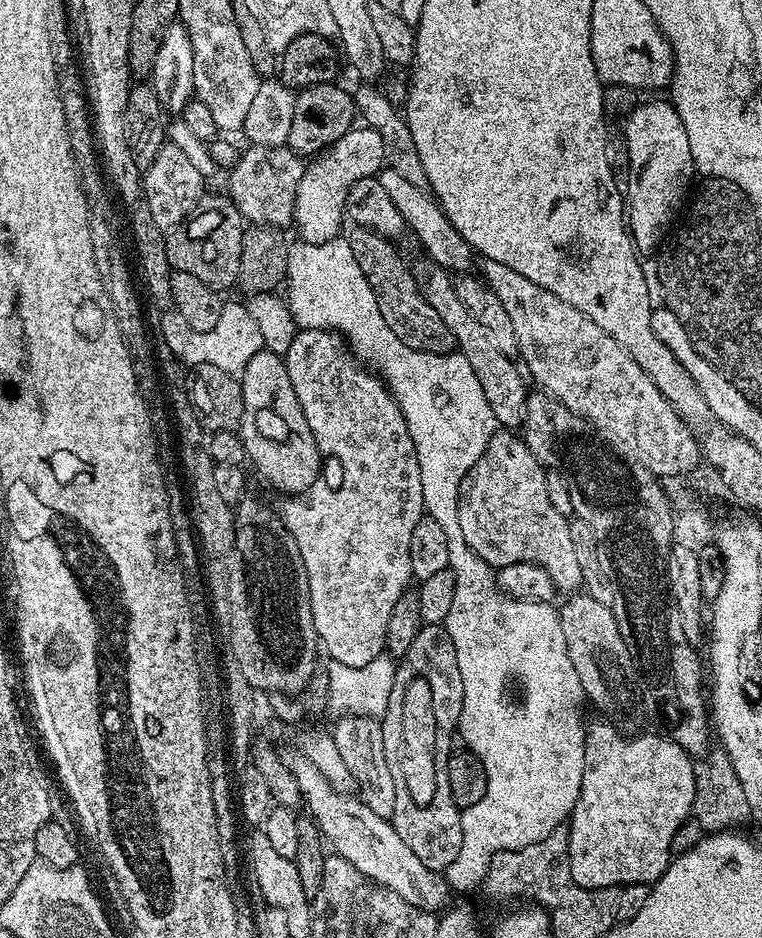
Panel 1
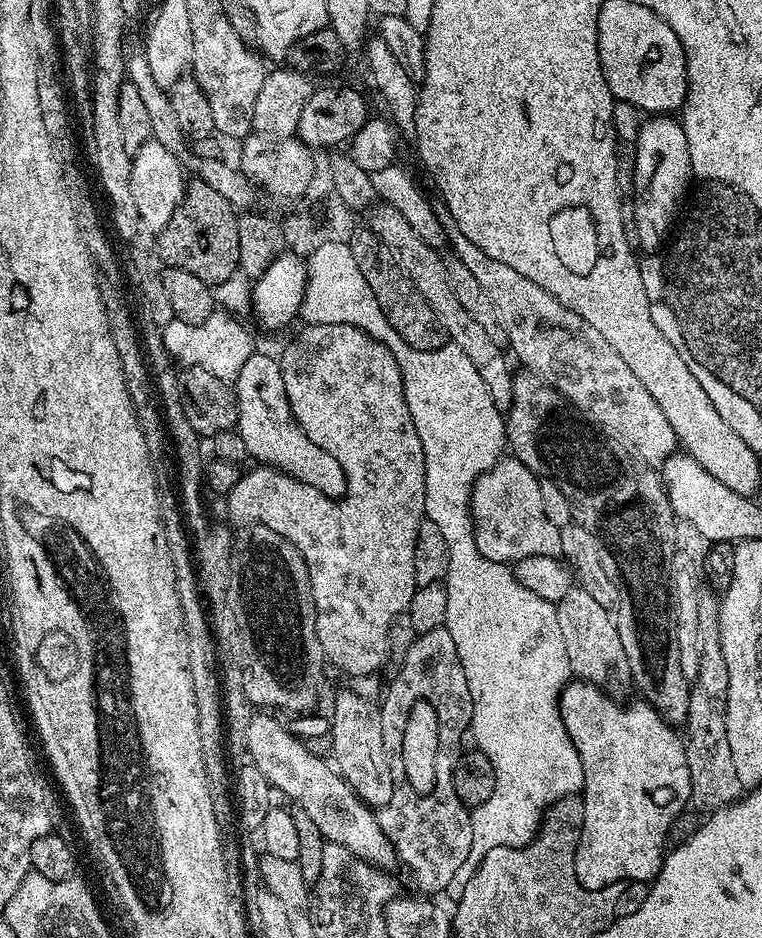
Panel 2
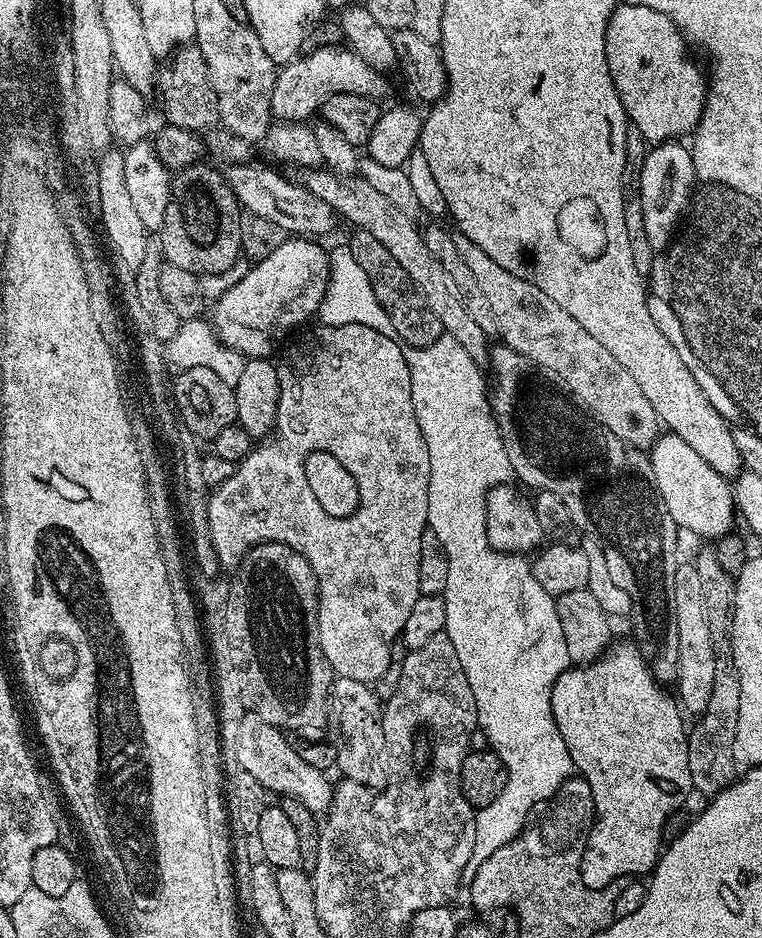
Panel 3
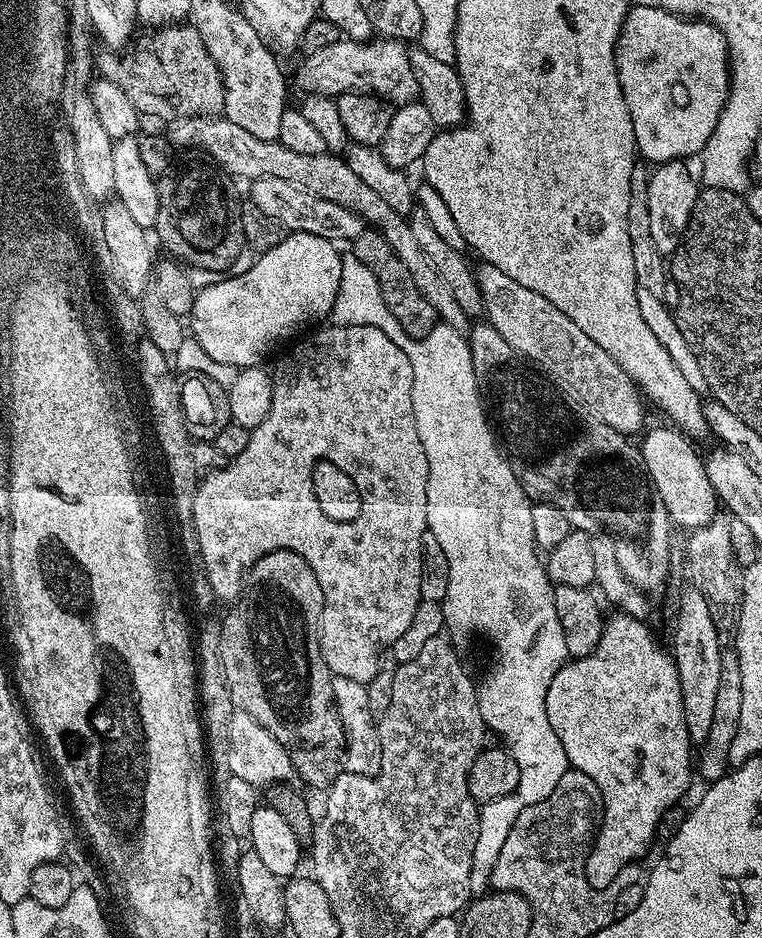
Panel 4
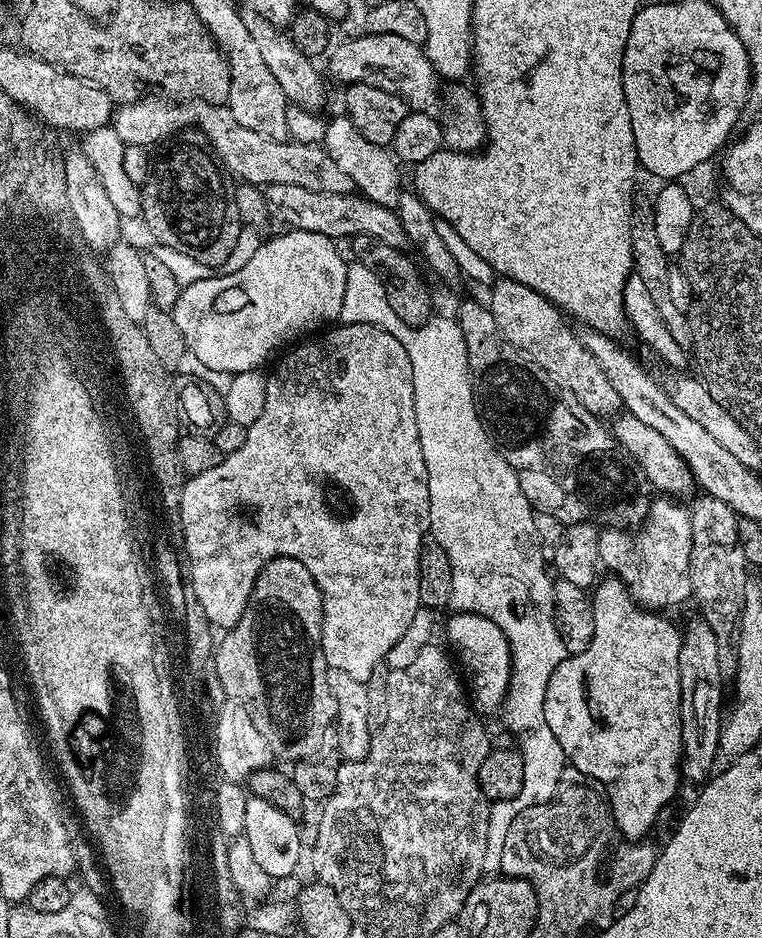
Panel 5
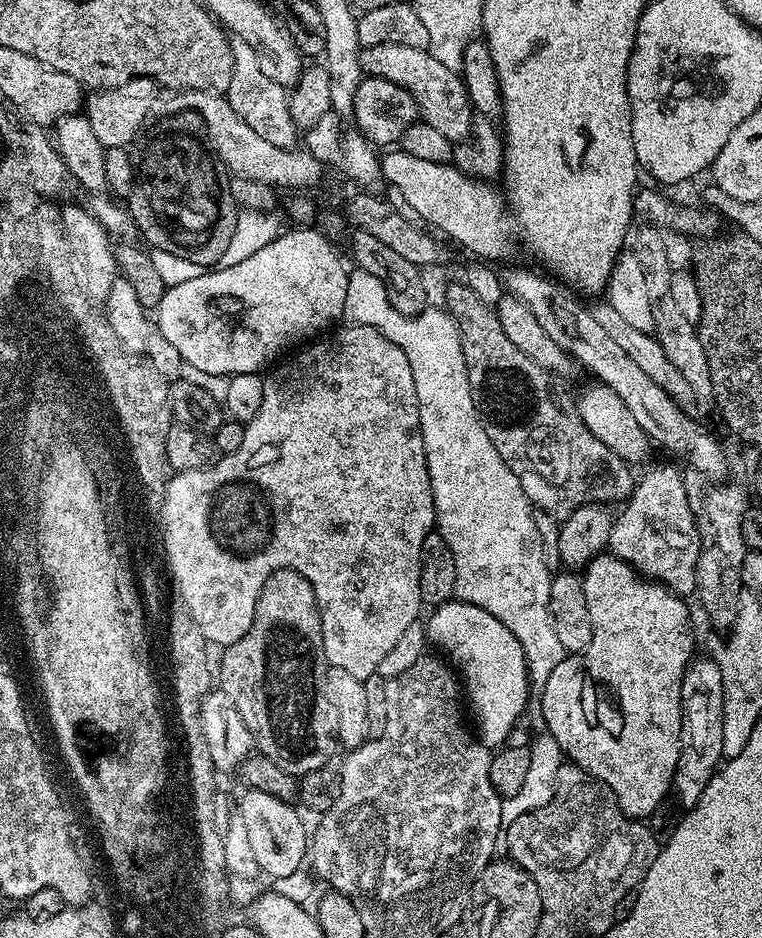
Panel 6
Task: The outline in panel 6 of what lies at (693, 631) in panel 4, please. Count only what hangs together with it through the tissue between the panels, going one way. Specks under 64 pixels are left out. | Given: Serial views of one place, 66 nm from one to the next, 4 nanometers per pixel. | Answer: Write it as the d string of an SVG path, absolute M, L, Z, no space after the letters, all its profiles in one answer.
M693 659L688 667L684 669L684 677L682 678L682 730L680 731L680 753L678 754L678 766L676 773L672 779L675 799L681 809L687 810L694 807L702 798L702 790L706 790L706 786L710 782L710 778L715 776L721 763L724 751L722 750L722 714L724 713L724 687L722 686L722 670L717 666L715 659L708 660Z

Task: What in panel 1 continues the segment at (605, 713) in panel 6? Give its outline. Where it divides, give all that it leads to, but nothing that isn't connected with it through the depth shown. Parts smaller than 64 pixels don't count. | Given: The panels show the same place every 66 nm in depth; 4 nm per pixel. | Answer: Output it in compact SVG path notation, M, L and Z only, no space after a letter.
M612 722L589 723L584 738L584 777L578 802L570 817L568 849L570 874L583 888L620 888L625 884L647 884L660 879L673 859L671 843L675 831L692 814L696 769L693 757L667 735L636 736L631 740Z

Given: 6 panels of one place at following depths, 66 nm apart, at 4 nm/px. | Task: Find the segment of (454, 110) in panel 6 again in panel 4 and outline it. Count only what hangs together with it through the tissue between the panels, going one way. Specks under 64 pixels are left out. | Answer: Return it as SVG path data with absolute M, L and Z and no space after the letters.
M341 38L330 42L330 46L322 46L322 50L307 53L303 59L300 84L305 93L335 98L343 92L366 92L386 101L389 106L417 103L420 95L408 48L398 40L376 38L362 42Z

